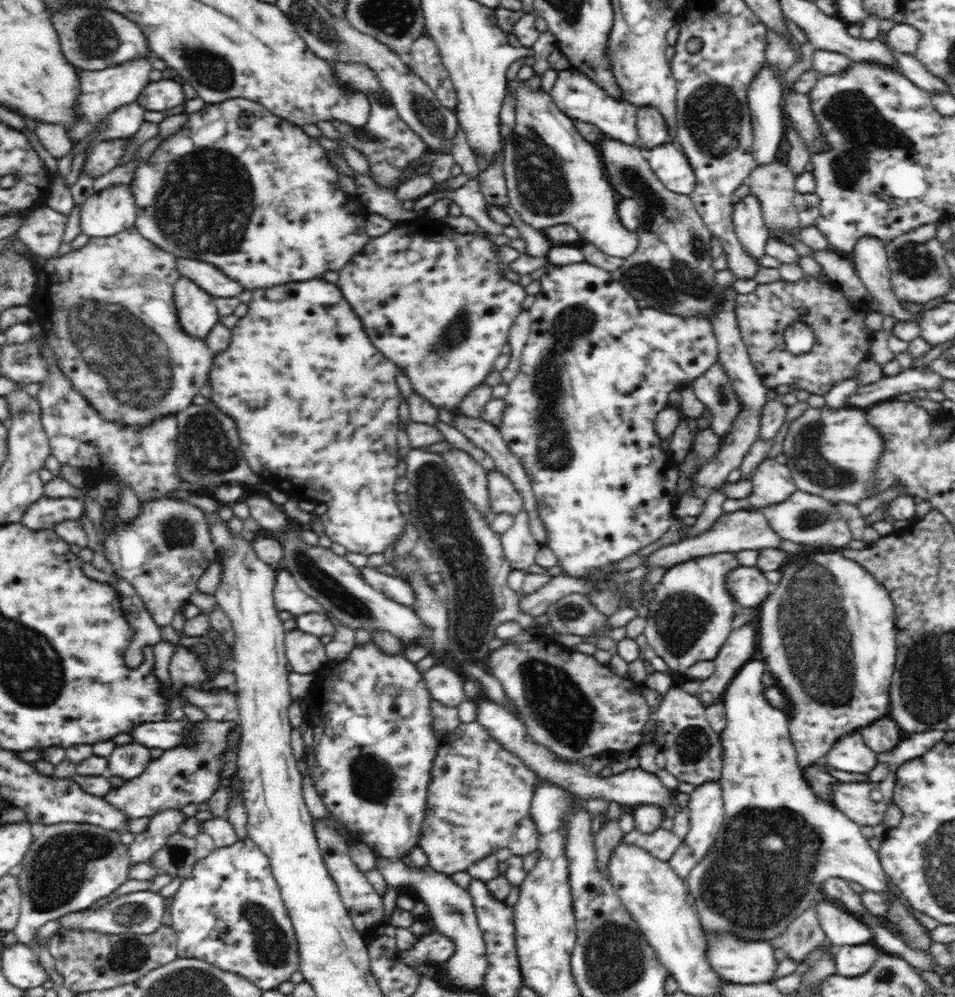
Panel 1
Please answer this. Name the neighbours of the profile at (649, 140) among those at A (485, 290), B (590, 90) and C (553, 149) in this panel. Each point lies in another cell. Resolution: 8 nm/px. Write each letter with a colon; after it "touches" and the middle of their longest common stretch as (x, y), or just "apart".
A: apart
B: touches (636, 129)
C: apart

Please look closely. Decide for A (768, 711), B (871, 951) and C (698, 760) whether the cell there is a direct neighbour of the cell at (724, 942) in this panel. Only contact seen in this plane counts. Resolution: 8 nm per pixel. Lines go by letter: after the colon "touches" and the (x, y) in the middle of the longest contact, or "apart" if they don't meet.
A: touches (737, 935)
B: apart
C: apart

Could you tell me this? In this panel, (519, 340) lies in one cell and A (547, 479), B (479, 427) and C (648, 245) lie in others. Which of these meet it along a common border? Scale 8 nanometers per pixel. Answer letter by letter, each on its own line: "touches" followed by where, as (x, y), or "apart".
A: touches (523, 348)
B: apart
C: apart

